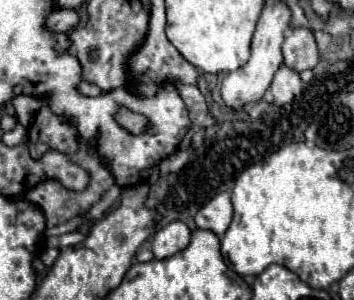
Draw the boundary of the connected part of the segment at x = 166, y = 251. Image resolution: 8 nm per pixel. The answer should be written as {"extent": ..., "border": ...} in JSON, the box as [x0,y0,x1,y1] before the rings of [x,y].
{"extent":[152,221,190,259],"border":[[[172,221],[154,235],[152,253],[156,259],[166,259],[182,251],[182,247],[188,247],[188,243],[190,243],[190,229],[186,227],[186,223]]]}

